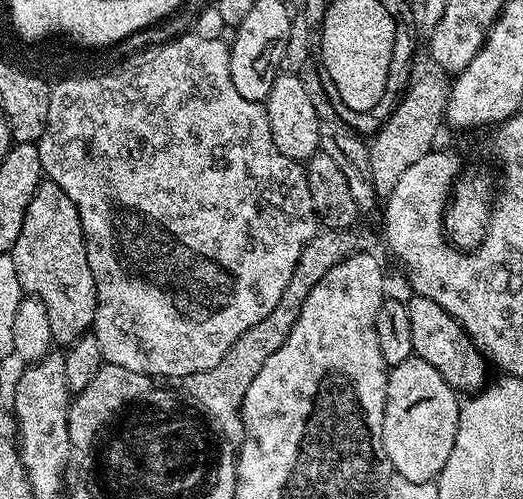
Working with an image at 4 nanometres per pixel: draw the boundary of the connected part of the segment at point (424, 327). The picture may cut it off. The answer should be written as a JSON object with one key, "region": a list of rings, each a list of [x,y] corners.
{"region":[[[412,295],[406,301],[409,326],[413,330],[413,353],[418,359],[429,362],[445,378],[445,382],[463,394],[474,394],[488,383],[488,361],[467,337],[463,326],[451,317],[433,298]]]}

